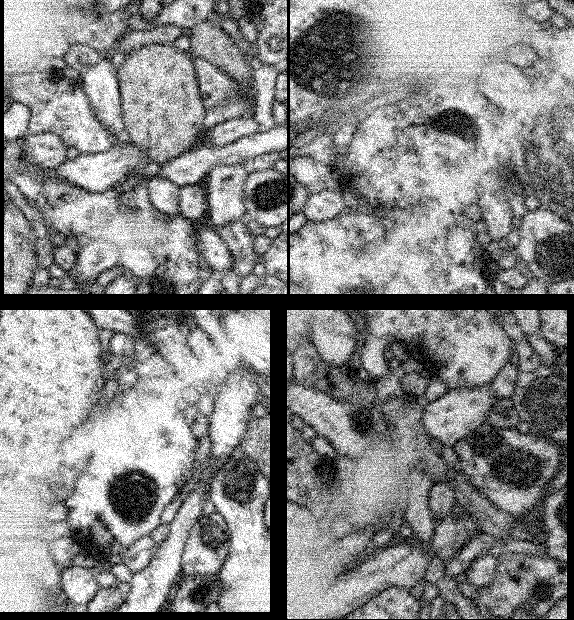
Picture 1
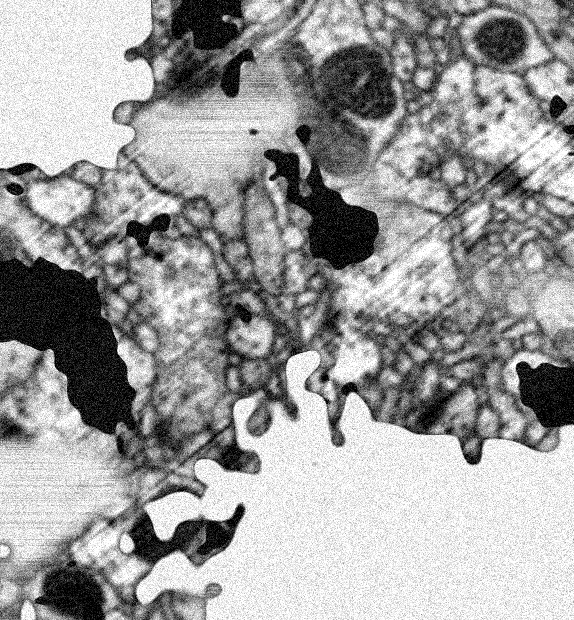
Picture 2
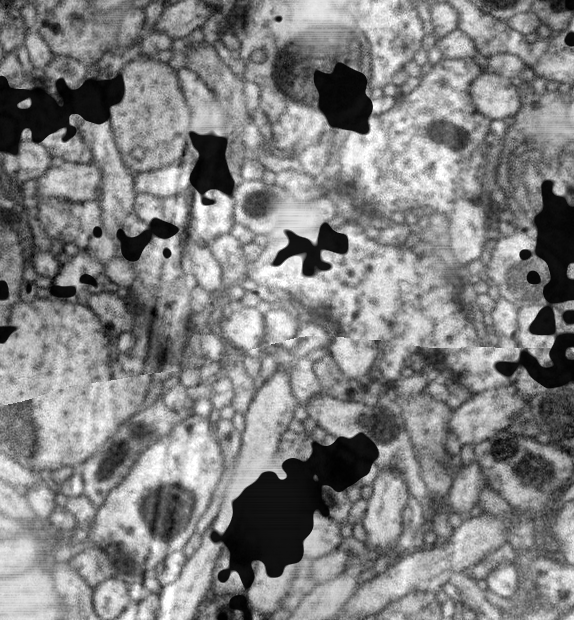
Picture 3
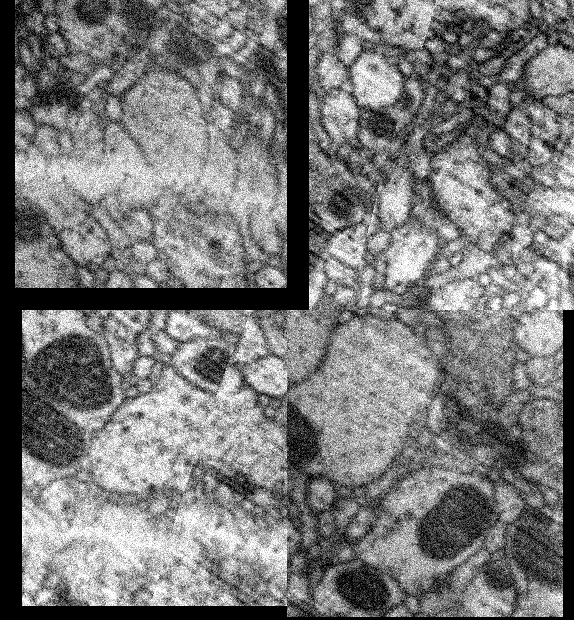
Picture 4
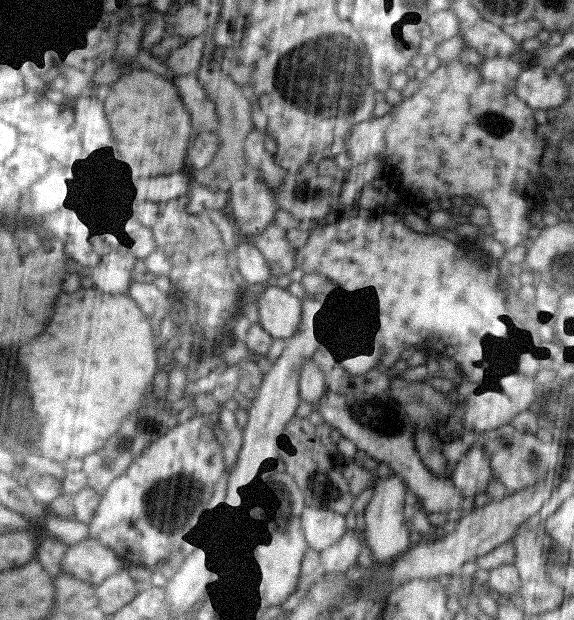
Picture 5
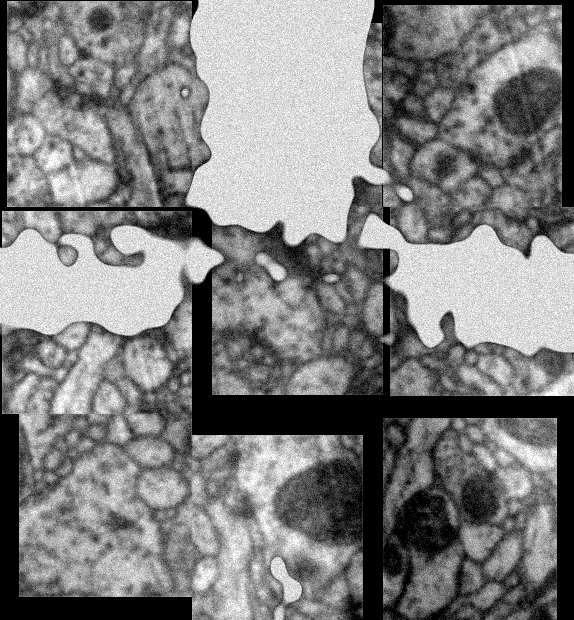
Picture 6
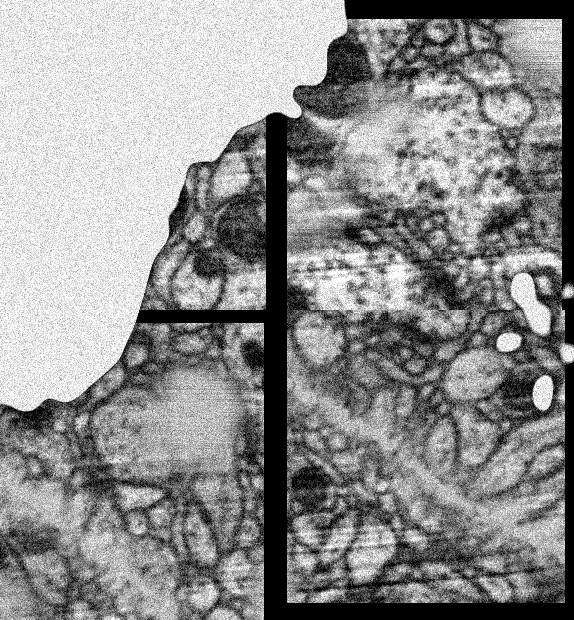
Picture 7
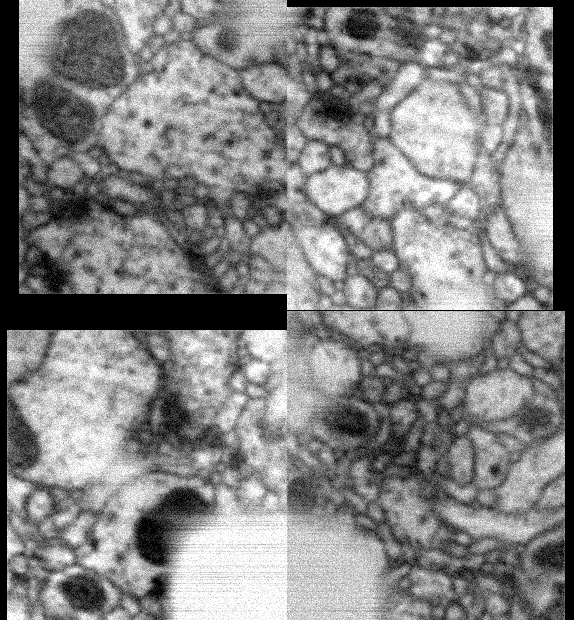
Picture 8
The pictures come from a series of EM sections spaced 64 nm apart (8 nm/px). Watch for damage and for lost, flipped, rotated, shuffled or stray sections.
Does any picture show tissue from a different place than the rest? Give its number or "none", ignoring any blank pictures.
none

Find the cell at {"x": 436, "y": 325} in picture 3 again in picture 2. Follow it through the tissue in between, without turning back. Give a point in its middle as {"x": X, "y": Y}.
{"x": 397, "y": 266}

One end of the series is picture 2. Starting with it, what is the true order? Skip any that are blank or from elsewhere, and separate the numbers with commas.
2, 4, 8, 7, 6, 5, 3, 1

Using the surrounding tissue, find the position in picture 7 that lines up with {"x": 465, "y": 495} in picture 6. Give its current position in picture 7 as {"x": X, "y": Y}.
{"x": 294, "y": 482}

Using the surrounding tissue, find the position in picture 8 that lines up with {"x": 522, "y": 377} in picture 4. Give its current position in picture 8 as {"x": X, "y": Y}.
{"x": 244, "y": 382}

